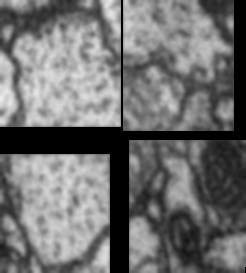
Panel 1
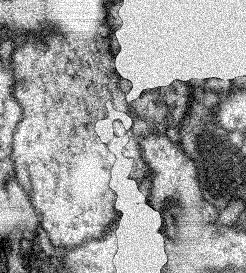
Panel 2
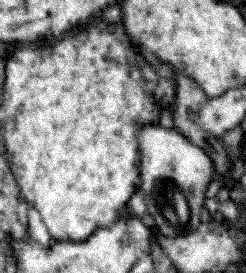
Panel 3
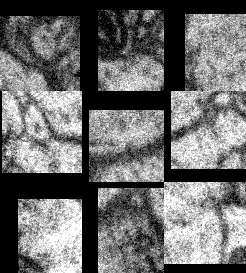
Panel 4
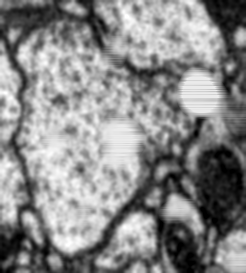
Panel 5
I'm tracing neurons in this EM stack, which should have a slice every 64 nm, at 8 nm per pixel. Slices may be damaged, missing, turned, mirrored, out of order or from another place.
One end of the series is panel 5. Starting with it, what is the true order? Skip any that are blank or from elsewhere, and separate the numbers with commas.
5, 1, 2, 3, 4

